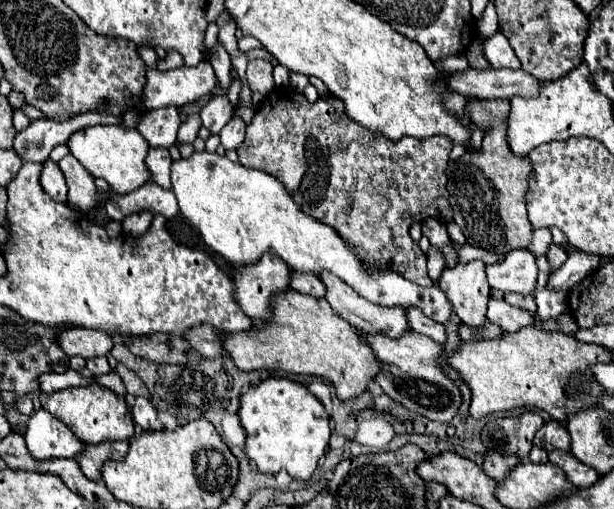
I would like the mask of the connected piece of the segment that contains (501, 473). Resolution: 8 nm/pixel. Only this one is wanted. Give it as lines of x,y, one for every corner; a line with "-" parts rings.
487,449
487,453
485,453
485,463
483,463
483,471
485,471
491,479
501,481
501,477
505,477
515,463
519,463
517,457
497,455
497,453
493,453
491,449

